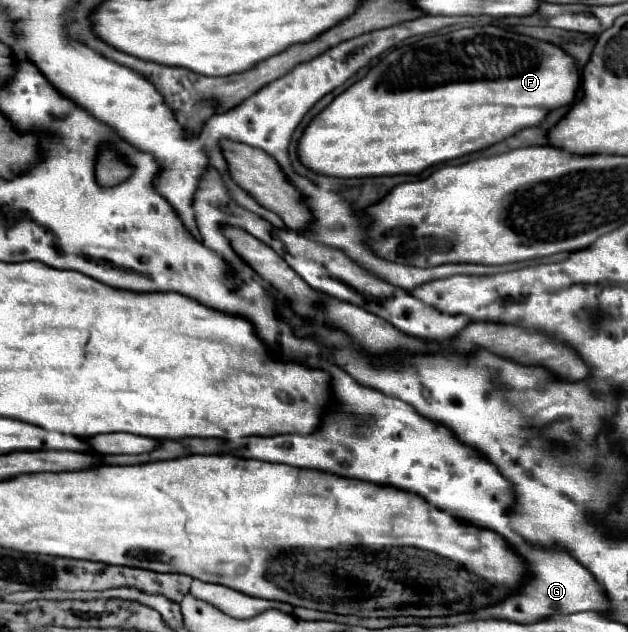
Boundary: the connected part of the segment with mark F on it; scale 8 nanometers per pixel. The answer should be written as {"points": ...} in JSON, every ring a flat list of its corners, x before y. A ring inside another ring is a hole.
{"points":[[497,26,433,34,415,42,413,48,397,46,389,50,361,80,335,96,303,130,297,142,297,156,305,168,321,176,363,178,419,174,429,166,483,150,521,128,539,124,551,108,571,104,577,88,579,72,573,58,551,42,541,42]]}

